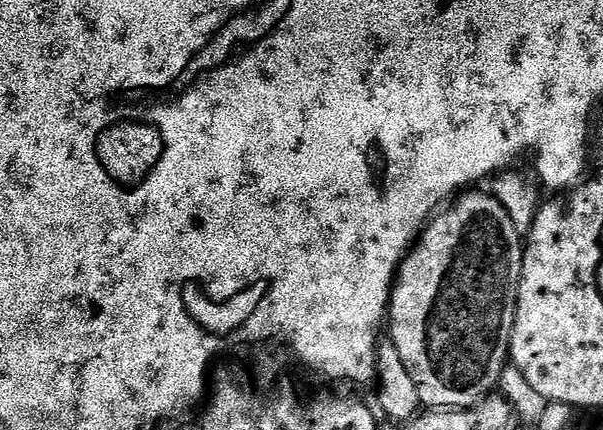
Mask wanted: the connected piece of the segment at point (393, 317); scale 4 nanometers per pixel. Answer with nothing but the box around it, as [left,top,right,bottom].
[386,191,525,411]

